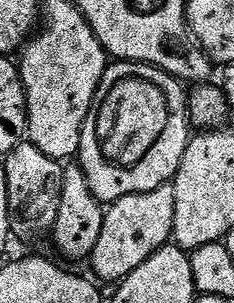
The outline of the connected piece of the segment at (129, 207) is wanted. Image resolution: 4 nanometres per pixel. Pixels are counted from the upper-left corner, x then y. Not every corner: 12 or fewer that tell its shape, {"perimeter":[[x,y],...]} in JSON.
{"perimeter":[[171,184],[107,205],[90,257],[125,280],[172,240]]}

